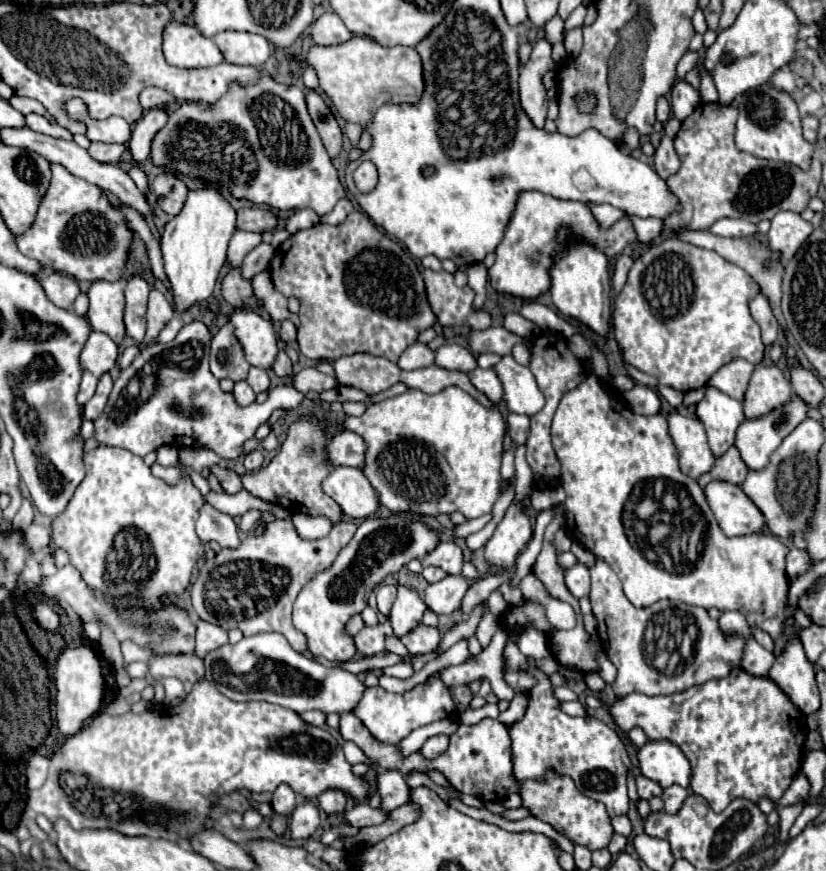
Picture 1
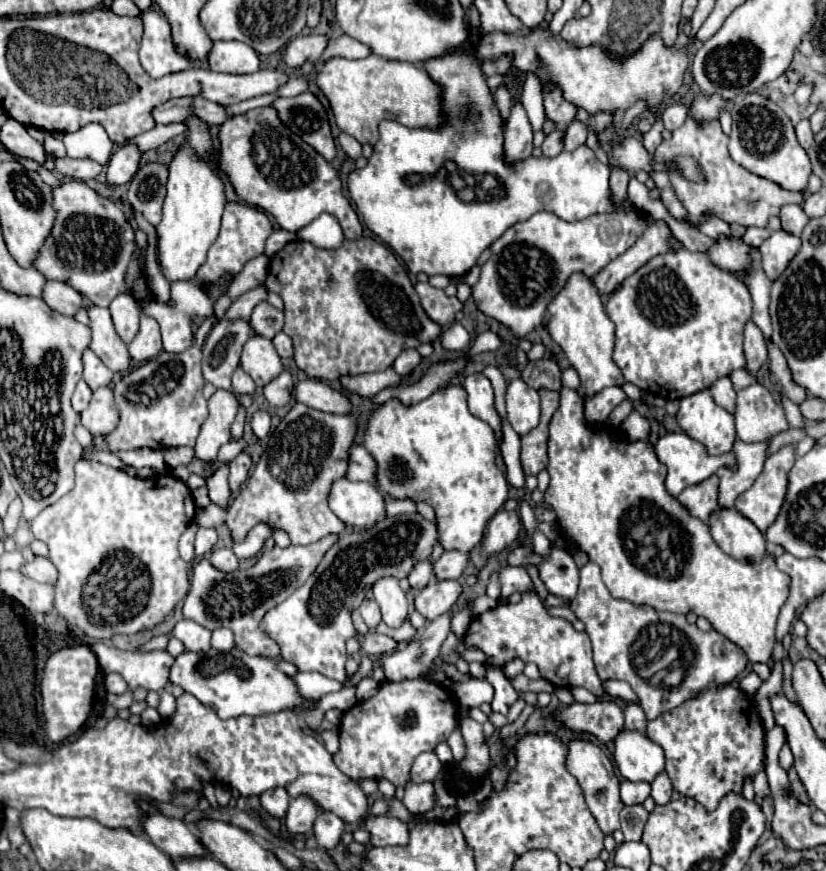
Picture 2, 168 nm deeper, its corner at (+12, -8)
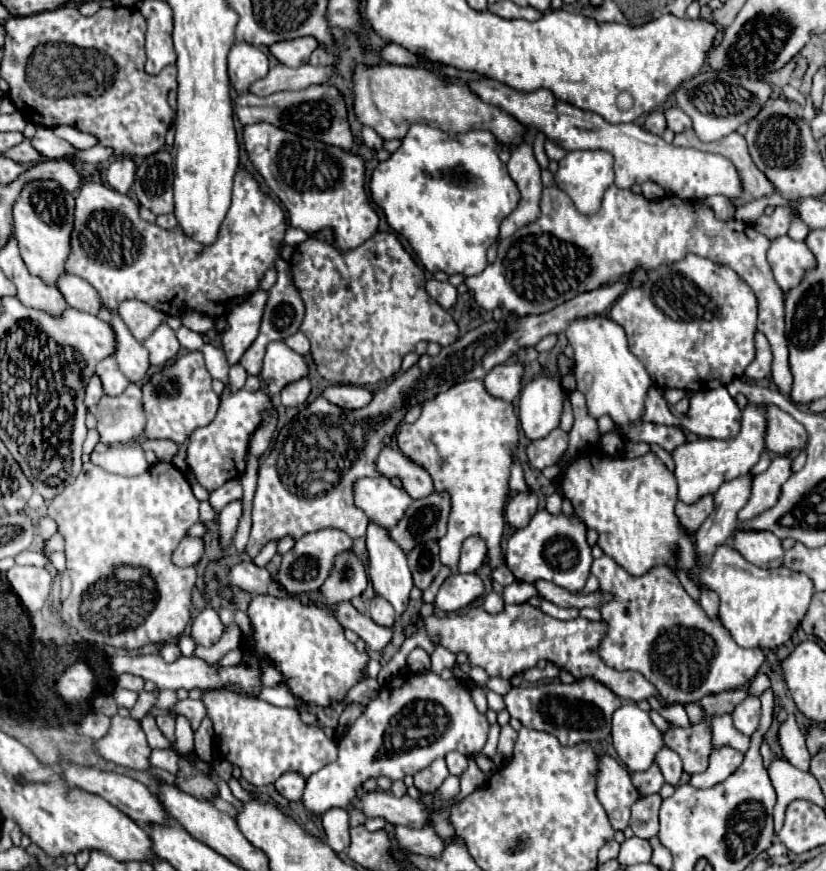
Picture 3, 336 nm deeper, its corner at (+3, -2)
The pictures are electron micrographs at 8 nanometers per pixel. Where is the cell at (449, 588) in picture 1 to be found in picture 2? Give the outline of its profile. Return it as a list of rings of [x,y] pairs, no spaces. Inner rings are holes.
[[[432,581],[416,595],[416,611],[420,611],[428,621],[450,611],[462,593],[458,581]]]

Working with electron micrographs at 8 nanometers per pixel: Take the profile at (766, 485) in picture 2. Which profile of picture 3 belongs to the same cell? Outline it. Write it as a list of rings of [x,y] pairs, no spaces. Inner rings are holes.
[[[777,455],[771,461],[767,471],[763,471],[761,475],[755,475],[751,499],[741,509],[739,517],[753,517],[755,519],[757,515],[771,509],[777,503],[777,499],[781,497],[783,483],[793,475],[791,463],[793,463],[793,459],[789,455]]]

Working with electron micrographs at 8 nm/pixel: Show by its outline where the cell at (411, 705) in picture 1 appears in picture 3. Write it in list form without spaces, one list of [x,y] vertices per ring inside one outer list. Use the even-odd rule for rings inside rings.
[[[431,671],[395,677],[339,739],[339,757],[307,779],[303,805],[317,815],[333,807],[349,807],[355,787],[369,777],[385,775],[397,781],[419,773],[449,751],[477,755],[485,747],[487,731],[487,717],[477,713],[469,689],[459,679],[445,681]]]

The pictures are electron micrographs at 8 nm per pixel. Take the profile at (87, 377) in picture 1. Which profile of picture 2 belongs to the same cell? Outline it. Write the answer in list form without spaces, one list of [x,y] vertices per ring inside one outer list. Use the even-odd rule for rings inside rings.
[[[80,381],[80,383],[76,385],[74,395],[72,395],[72,407],[74,407],[78,413],[82,413],[82,411],[88,407],[90,399],[92,399],[92,391],[90,391],[90,387],[88,387],[84,381]]]

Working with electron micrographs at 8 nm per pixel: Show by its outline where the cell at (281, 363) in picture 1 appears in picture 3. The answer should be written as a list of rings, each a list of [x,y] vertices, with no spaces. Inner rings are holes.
[[[299,379],[295,383],[289,383],[287,387],[283,387],[281,391],[281,403],[285,407],[297,407],[301,403],[305,403],[305,399],[309,397],[309,391],[311,391],[311,383],[309,379]]]

